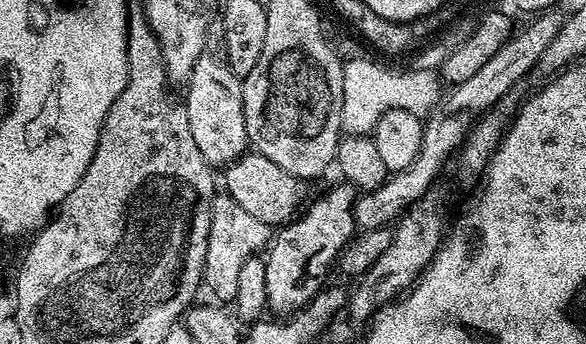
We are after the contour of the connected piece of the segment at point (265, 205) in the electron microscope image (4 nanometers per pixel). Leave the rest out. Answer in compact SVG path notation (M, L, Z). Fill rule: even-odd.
M255 150L246 151L243 156L227 165L222 173L224 173L222 188L226 195L234 202L238 202L238 206L242 206L242 210L246 210L246 214L250 214L270 226L283 226L289 223L301 211L305 201L309 199L309 185L305 181L286 174L281 168L274 166L274 162L270 162L270 158L266 158L261 152Z

